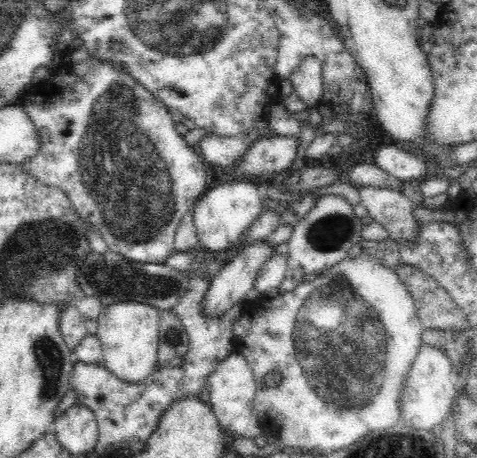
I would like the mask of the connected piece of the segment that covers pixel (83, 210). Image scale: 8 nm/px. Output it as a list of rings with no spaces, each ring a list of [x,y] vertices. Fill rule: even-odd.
[[[88,57],[78,63],[68,62],[68,64],[59,65],[51,73],[49,80],[42,83],[28,85],[20,94],[18,104],[26,111],[34,124],[38,138],[38,152],[21,164],[24,172],[33,176],[36,180],[59,188],[68,200],[74,210],[83,218],[84,221],[90,222],[92,227],[104,238],[108,249],[116,252],[122,257],[142,263],[163,264],[176,252],[175,235],[180,224],[181,218],[190,212],[202,195],[207,191],[206,188],[206,162],[203,160],[196,146],[190,146],[186,143],[184,136],[176,131],[172,112],[162,101],[156,99],[144,85],[138,83],[126,67],[120,63],[100,59],[98,57]]]

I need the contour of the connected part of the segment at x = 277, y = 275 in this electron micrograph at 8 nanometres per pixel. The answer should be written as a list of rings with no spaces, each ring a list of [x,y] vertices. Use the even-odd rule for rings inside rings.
[[[278,244],[275,254],[266,262],[257,273],[258,277],[254,287],[264,295],[268,290],[278,288],[285,280],[288,270],[289,251],[287,244]]]

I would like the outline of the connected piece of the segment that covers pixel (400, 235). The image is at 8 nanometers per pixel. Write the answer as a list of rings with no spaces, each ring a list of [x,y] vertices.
[[[357,186],[361,203],[374,222],[382,224],[391,240],[412,247],[421,234],[420,221],[414,217],[418,201],[404,192],[388,187]]]

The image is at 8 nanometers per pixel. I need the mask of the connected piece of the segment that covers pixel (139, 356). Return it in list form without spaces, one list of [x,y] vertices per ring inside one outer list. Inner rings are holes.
[[[114,302],[101,310],[97,318],[95,333],[102,345],[103,361],[106,369],[119,380],[136,384],[144,382],[150,372],[158,367],[157,348],[159,345],[159,324],[161,311],[142,302]]]

